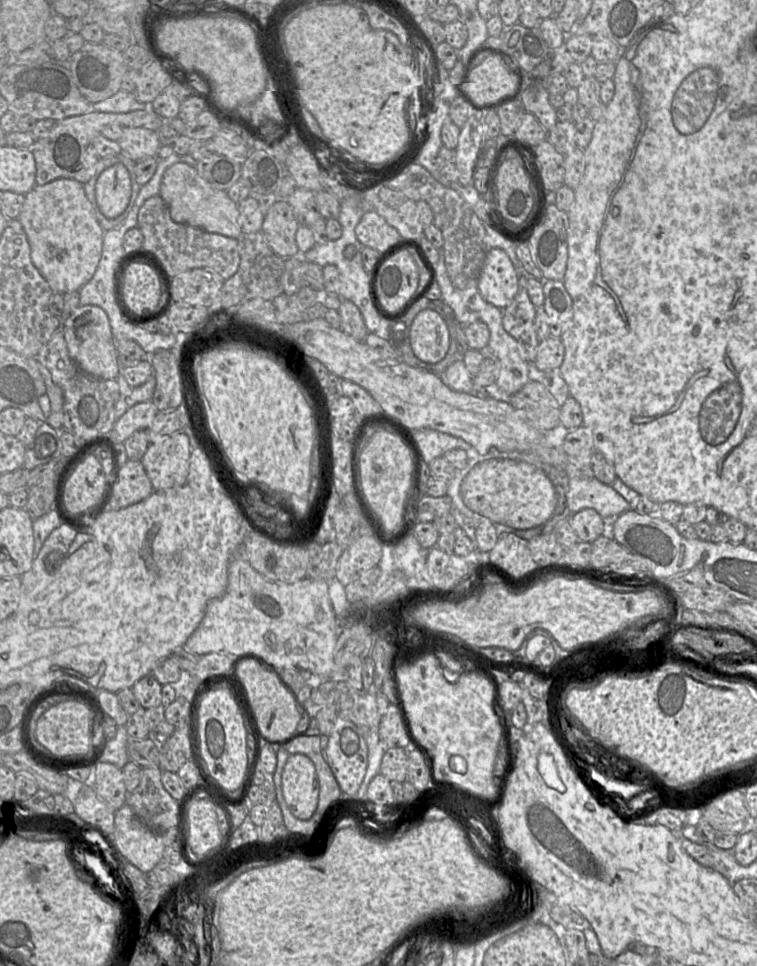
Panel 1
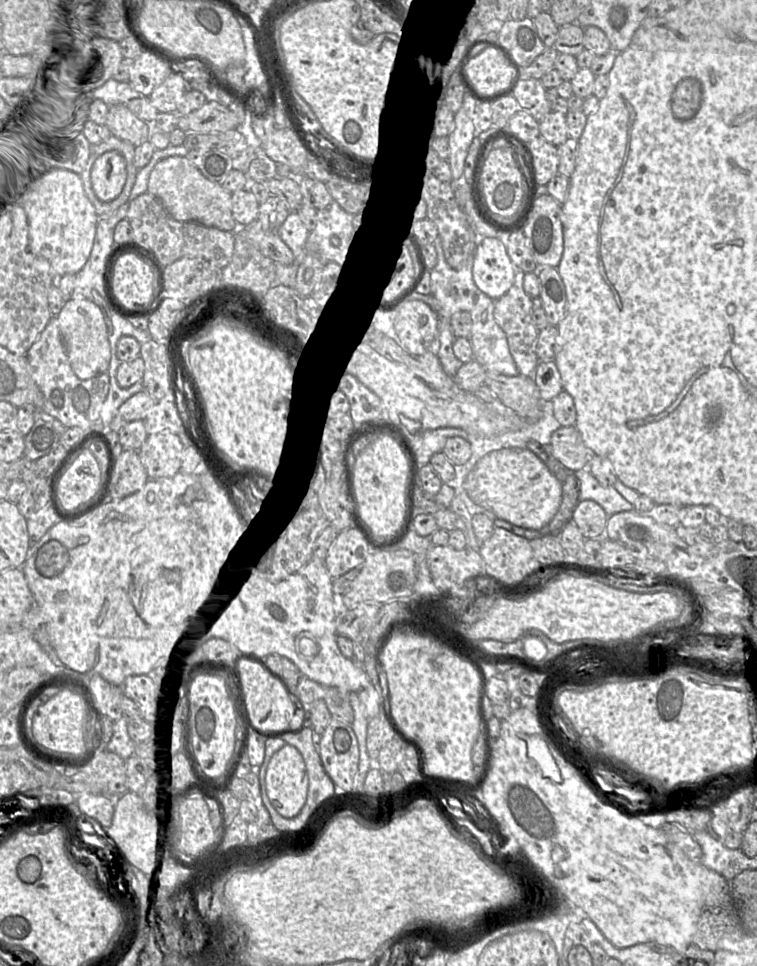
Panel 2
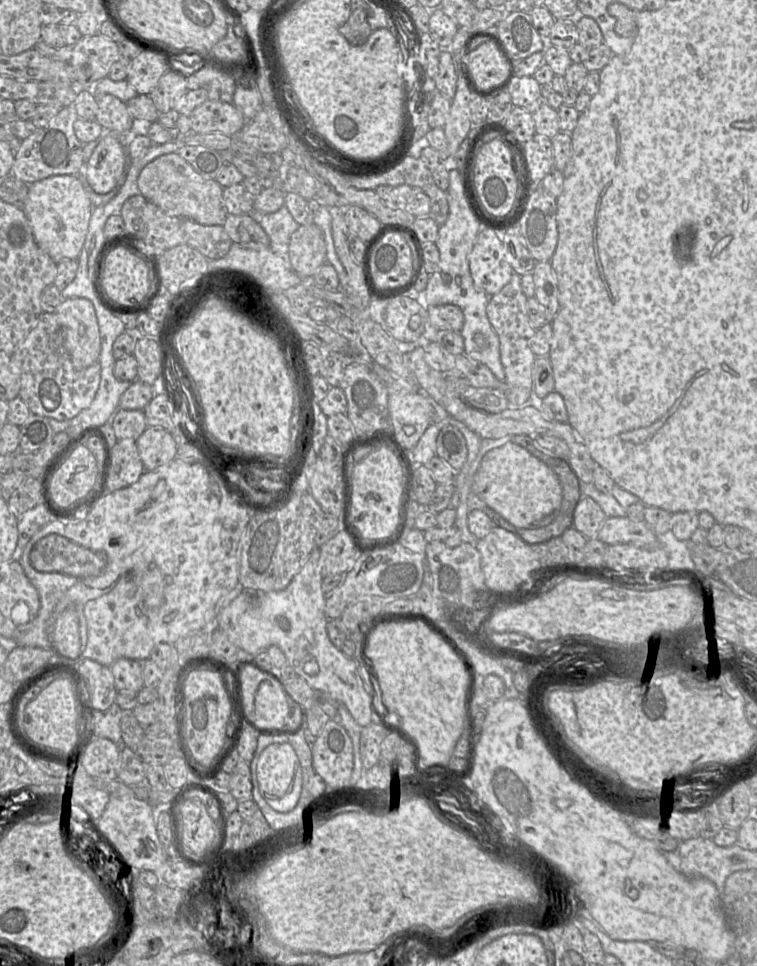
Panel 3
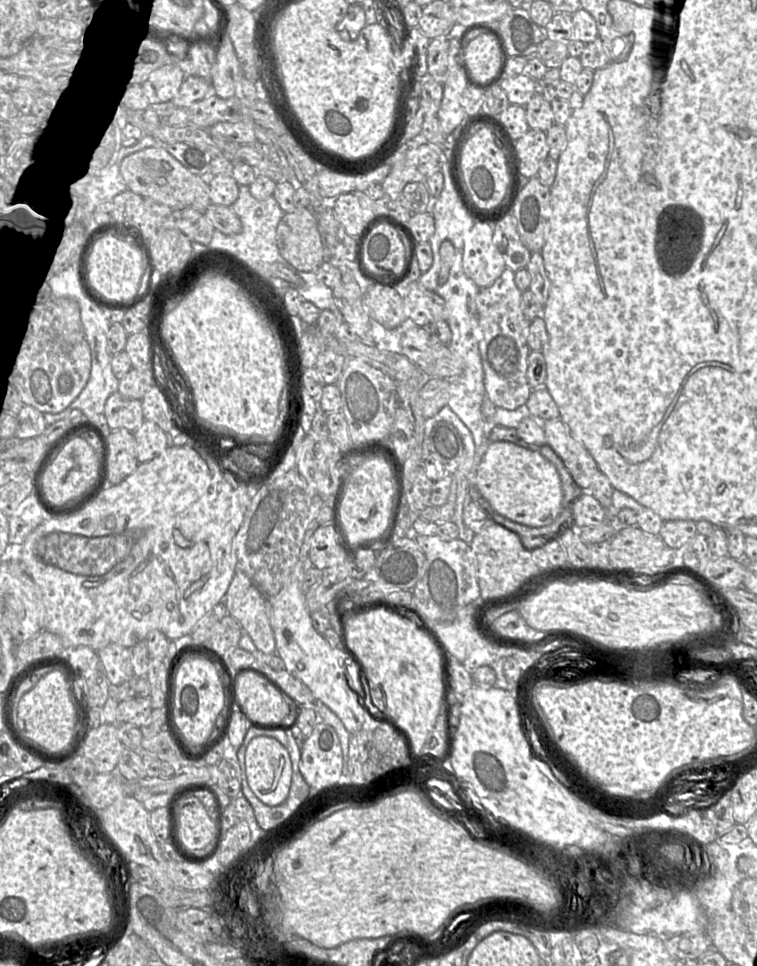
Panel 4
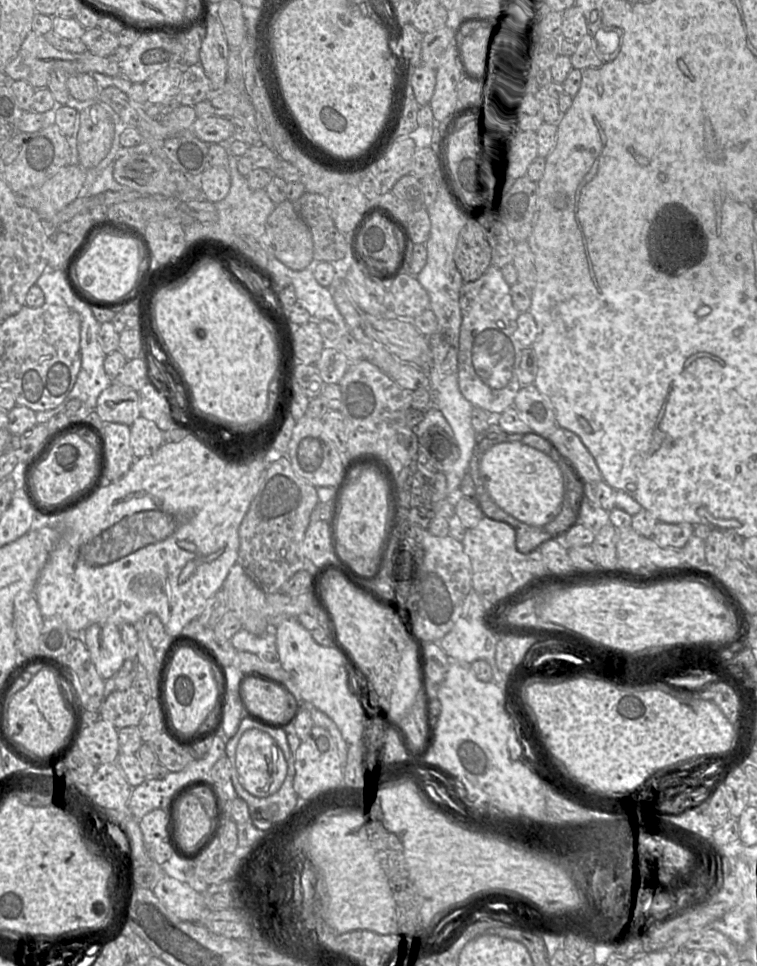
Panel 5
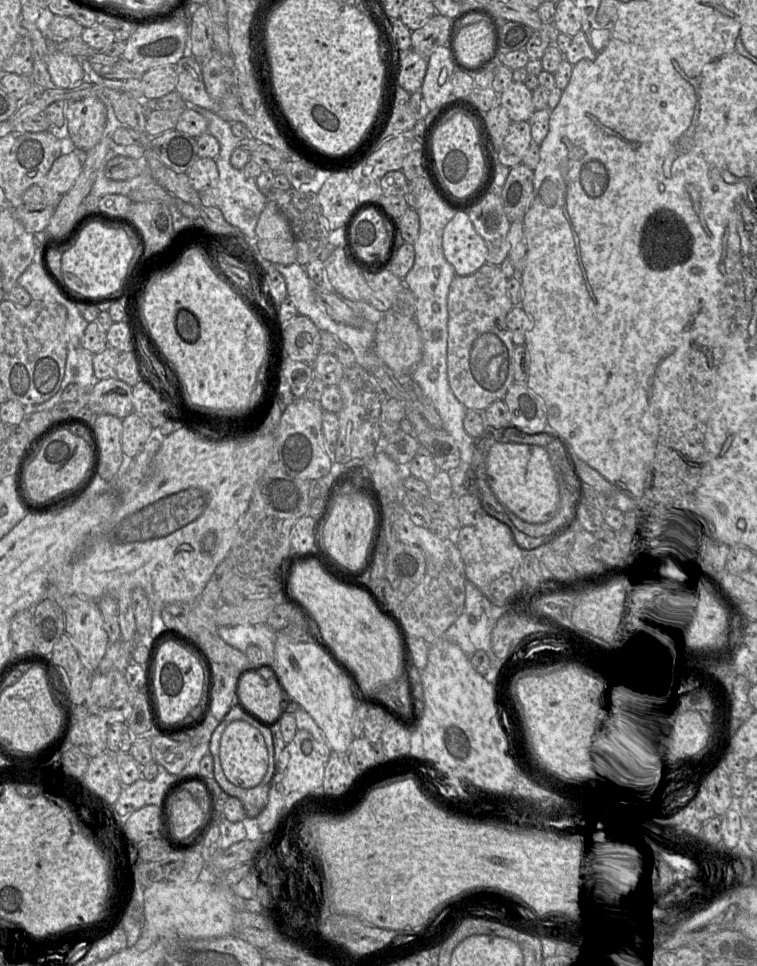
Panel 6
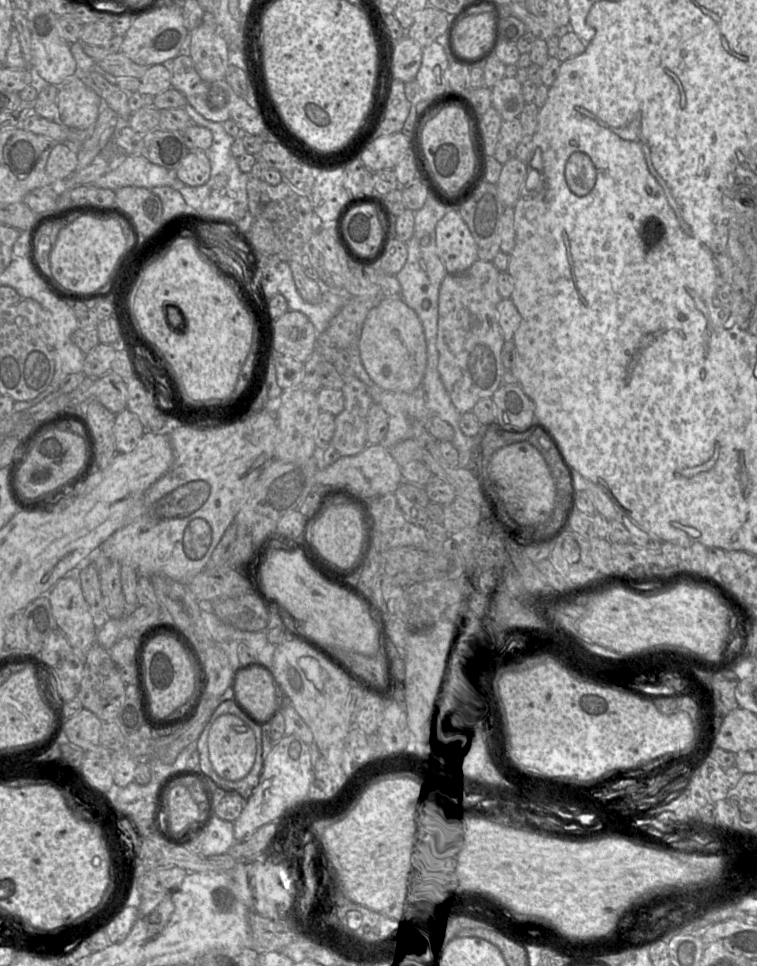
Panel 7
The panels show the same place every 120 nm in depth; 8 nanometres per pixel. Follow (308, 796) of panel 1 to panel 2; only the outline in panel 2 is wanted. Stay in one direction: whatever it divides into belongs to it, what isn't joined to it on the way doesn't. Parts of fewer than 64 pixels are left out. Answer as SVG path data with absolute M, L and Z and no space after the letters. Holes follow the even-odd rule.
M286 744L271 758L266 771L266 791L275 810L285 818L297 816L309 789L308 770L297 748Z

